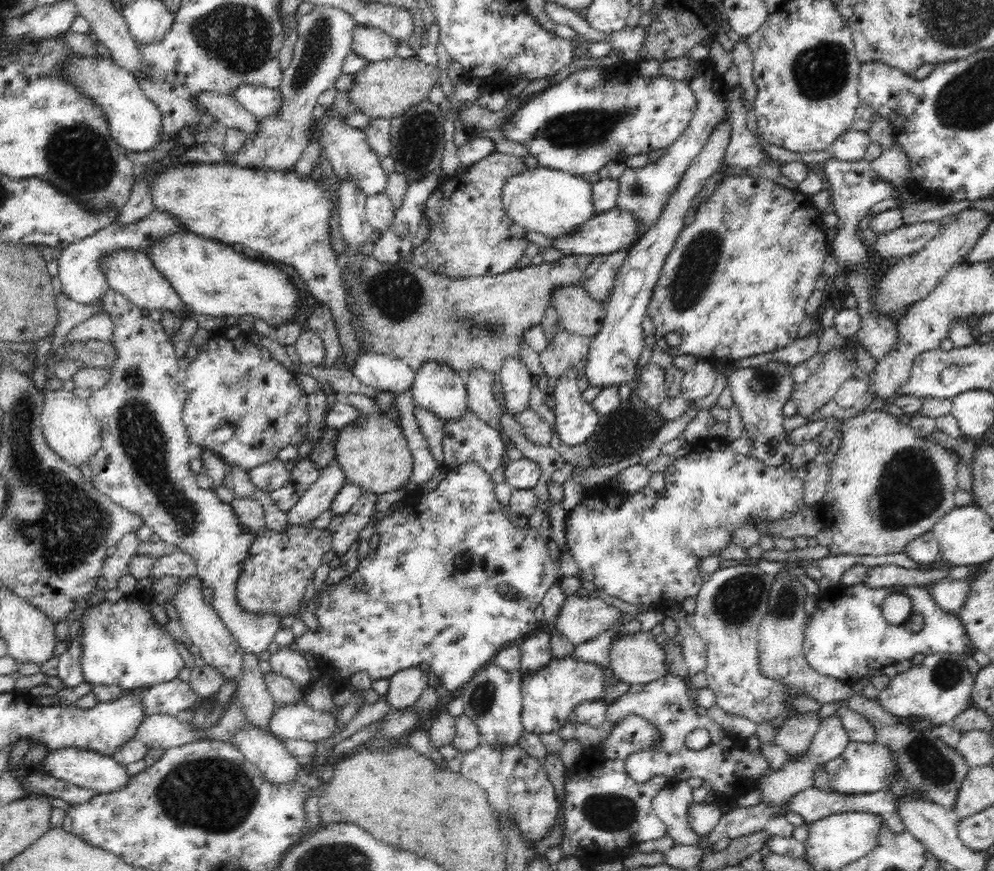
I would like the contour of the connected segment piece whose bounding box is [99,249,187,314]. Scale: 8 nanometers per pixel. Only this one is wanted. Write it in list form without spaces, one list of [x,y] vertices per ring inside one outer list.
[[[115,250],[110,251],[99,264],[102,269],[103,277],[107,285],[125,296],[131,304],[138,306],[140,309],[148,309],[149,311],[172,311],[175,314],[182,313],[187,307],[182,302],[182,299],[175,293],[175,290],[170,286],[155,266],[152,261],[147,258],[146,253],[133,250]]]

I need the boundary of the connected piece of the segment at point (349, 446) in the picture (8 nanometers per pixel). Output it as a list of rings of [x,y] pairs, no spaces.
[[[362,414],[351,425],[339,429],[334,449],[347,482],[363,491],[380,495],[405,487],[410,482],[414,464],[412,451],[403,430],[386,414]]]

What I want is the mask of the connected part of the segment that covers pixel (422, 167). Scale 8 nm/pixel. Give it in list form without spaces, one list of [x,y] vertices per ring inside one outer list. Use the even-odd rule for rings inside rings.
[[[428,99],[410,107],[404,114],[390,119],[391,151],[396,164],[396,172],[406,175],[408,183],[425,178],[429,172],[441,169],[442,152],[444,152],[444,122],[447,116],[440,107]]]

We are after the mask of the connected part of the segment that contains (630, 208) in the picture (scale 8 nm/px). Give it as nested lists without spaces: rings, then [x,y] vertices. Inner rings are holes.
[[[682,57],[661,61],[658,75],[673,77],[688,83],[696,97],[697,109],[684,134],[666,148],[666,153],[663,156],[648,163],[644,168],[627,168],[619,178],[620,194],[618,194],[616,207],[632,213],[634,219],[638,221],[637,231],[640,233],[640,238],[636,238],[636,241],[640,241],[647,230],[650,230],[650,227],[658,221],[672,192],[676,190],[676,186],[682,180],[682,176],[686,174],[686,170],[690,168],[690,163],[702,150],[714,127],[722,119],[728,118],[725,100],[729,87],[724,83],[722,73],[714,68],[710,60],[697,61],[691,57]]]

